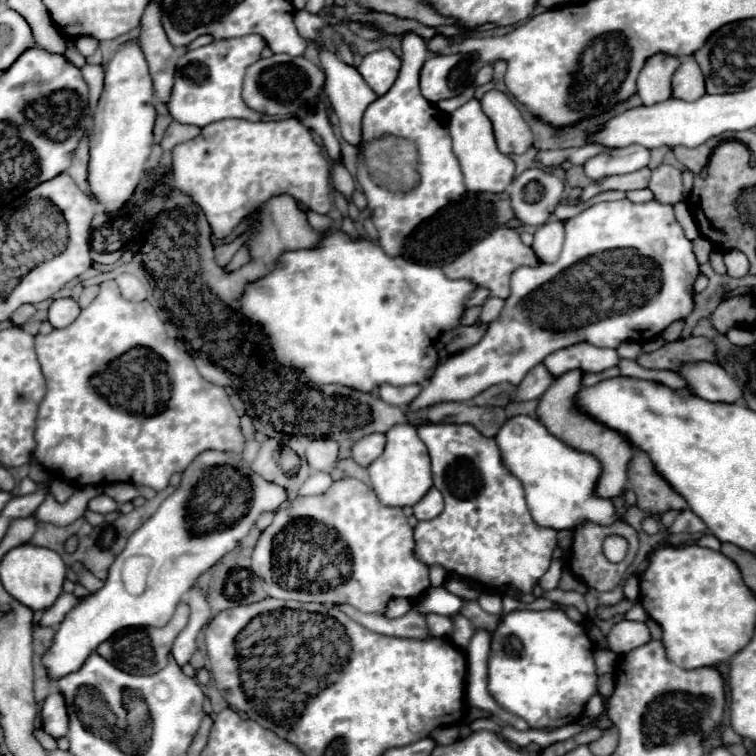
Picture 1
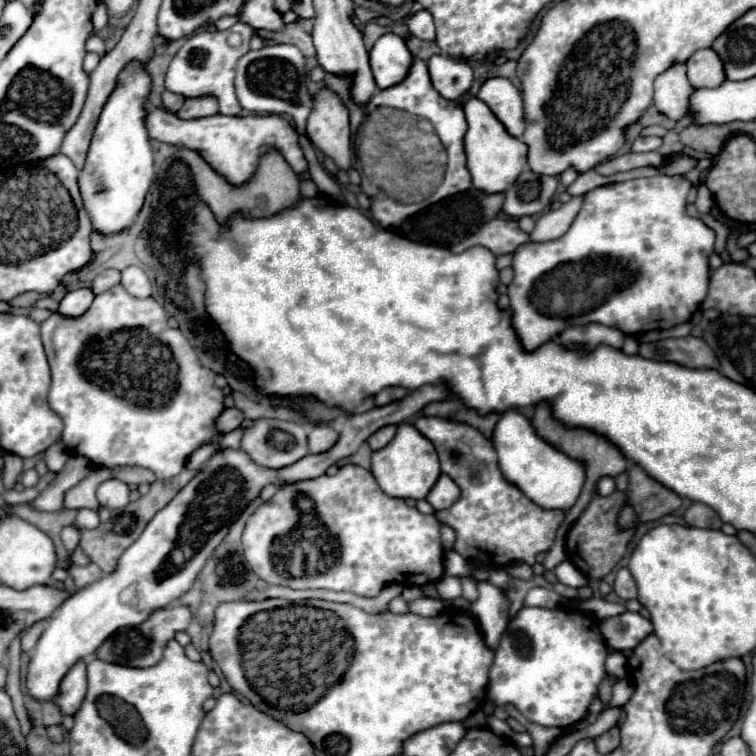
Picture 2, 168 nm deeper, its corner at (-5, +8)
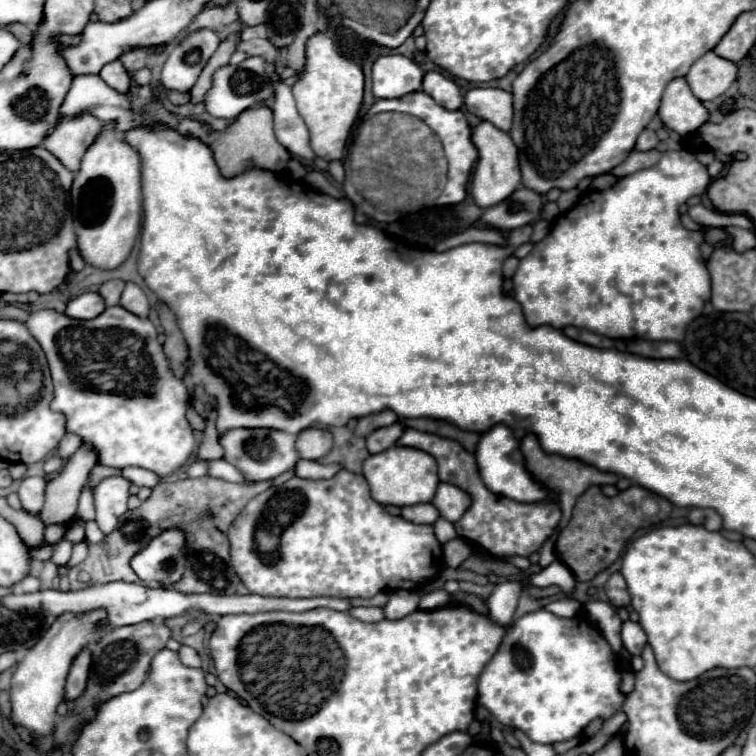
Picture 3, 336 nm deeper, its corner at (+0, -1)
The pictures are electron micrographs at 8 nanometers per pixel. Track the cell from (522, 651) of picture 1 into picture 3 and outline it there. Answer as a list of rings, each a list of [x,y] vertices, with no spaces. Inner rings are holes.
[[[535,610],[507,628],[503,642],[479,678],[479,704],[501,724],[523,730],[533,742],[555,744],[577,736],[593,718],[615,714],[625,696],[619,690],[621,676],[603,634],[583,616],[559,618],[547,610]]]

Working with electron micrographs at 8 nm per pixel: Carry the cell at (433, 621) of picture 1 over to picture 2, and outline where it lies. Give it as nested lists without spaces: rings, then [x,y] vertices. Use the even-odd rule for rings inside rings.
[[[428,597],[414,599],[414,601],[408,603],[408,607],[410,607],[410,613],[422,615],[422,617],[434,617],[434,615],[438,615],[438,613],[444,609],[442,601],[438,601],[438,599],[428,599]]]

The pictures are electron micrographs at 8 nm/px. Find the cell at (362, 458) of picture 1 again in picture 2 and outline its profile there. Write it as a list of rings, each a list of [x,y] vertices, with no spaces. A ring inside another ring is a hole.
[[[386,425],[386,427],[378,429],[378,433],[374,433],[374,435],[370,435],[370,437],[368,437],[368,445],[370,445],[374,451],[378,451],[378,449],[386,447],[386,445],[390,443],[390,439],[394,437],[396,429],[398,429],[396,425]]]

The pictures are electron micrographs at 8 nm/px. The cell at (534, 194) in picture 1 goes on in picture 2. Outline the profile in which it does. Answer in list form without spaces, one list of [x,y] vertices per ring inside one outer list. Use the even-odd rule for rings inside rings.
[[[524,171],[510,189],[504,193],[502,213],[514,219],[524,215],[540,215],[548,209],[552,195],[556,193],[558,179],[538,175],[534,171]]]

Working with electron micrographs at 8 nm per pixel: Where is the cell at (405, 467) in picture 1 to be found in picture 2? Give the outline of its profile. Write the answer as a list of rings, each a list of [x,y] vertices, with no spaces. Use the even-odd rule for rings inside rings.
[[[398,425],[394,441],[386,445],[386,449],[378,449],[372,453],[372,475],[380,489],[390,497],[400,499],[424,499],[436,479],[440,477],[438,453],[422,433],[418,433],[412,425]]]

